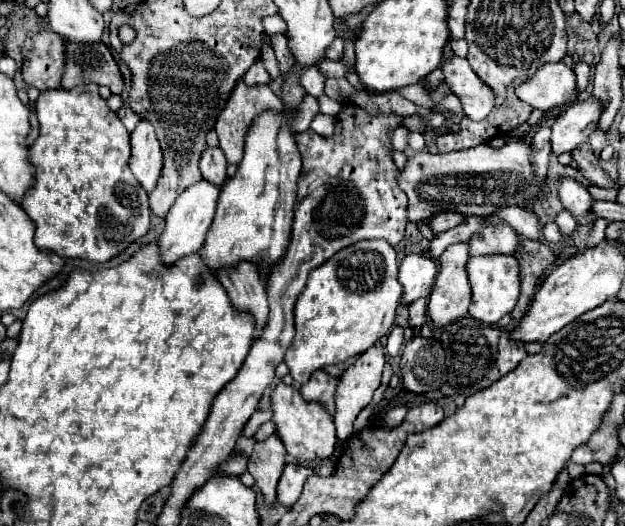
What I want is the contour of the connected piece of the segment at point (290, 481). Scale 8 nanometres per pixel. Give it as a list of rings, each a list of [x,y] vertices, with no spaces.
[[[295,463],[285,465],[279,485],[277,485],[277,501],[283,507],[293,507],[293,503],[299,499],[299,495],[303,491],[303,483],[309,475],[311,475],[311,469],[307,469],[307,467],[301,467]]]

